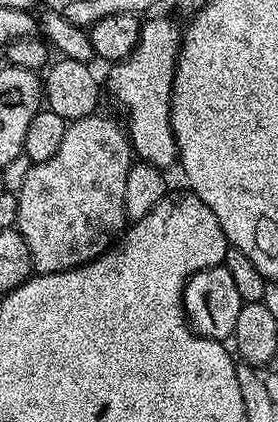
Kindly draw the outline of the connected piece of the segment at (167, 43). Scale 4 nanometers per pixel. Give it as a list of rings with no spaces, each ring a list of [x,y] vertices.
[[[153,17],[142,24],[139,43],[135,51],[116,62],[109,73],[107,93],[117,100],[125,112],[124,128],[127,130],[130,146],[137,161],[145,161],[156,169],[169,171],[178,164],[177,144],[171,127],[171,95],[181,54],[182,26],[177,26],[169,17]]]

